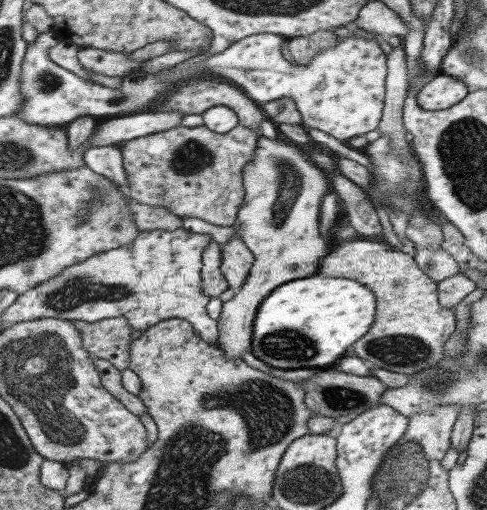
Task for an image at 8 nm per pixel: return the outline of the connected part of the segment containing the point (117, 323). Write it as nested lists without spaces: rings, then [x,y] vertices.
[[[119,316],[106,318],[97,322],[73,321],[81,336],[81,346],[92,357],[102,358],[111,363],[117,370],[125,370],[129,366],[129,342],[131,342],[132,328],[127,325],[127,318]]]

